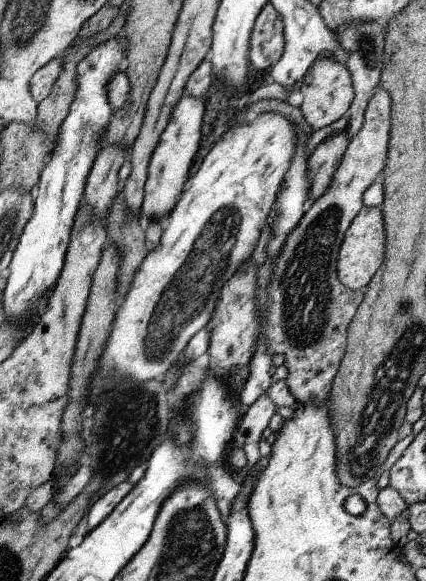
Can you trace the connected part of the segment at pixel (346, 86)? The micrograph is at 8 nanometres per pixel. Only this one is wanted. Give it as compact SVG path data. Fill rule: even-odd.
M326 54L317 58L304 75L305 79L300 88L304 100L300 109L314 131L335 123L343 113L347 113L353 101L353 87L351 87L349 72L340 55Z

